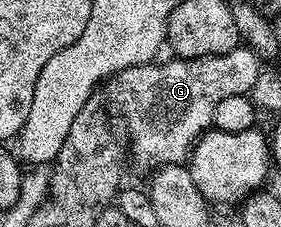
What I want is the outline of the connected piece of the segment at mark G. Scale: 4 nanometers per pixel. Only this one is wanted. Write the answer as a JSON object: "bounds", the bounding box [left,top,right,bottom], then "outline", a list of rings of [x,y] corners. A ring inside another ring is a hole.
{"bounds":[107,48,263,168],"outline":[[[238,48],[226,54],[216,54],[206,58],[186,58],[173,62],[154,61],[144,66],[129,66],[108,79],[109,94],[107,102],[112,113],[125,121],[125,130],[129,133],[127,150],[141,166],[156,168],[175,166],[188,159],[194,144],[206,130],[213,126],[215,104],[221,103],[227,96],[249,94],[255,80],[263,73],[262,59],[248,48]]]}

